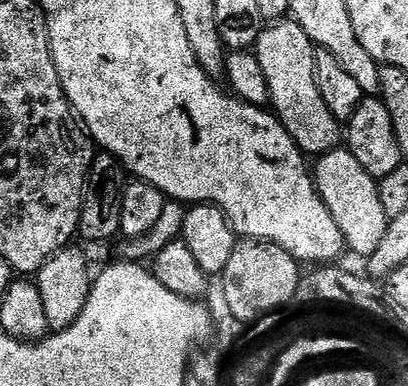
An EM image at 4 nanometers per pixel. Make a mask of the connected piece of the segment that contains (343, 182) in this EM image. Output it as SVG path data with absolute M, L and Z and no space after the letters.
M338 147L330 153L320 154L316 158L317 169L312 170L317 194L323 199L327 211L331 211L331 219L335 219L335 227L345 240L345 248L351 254L358 253L361 259L368 259L378 249L383 235L387 235L387 227L391 218L383 211L383 203L379 200L378 178L367 175L363 166L349 153L348 148Z

